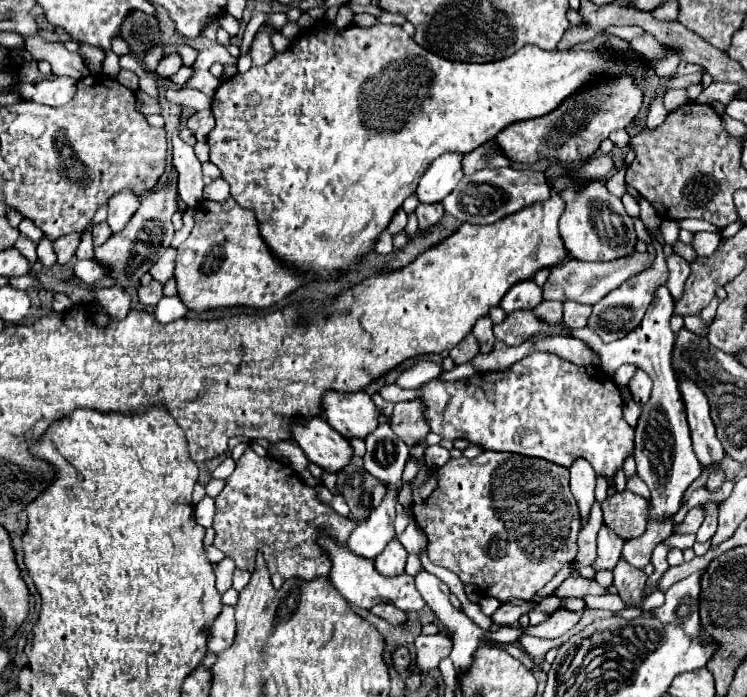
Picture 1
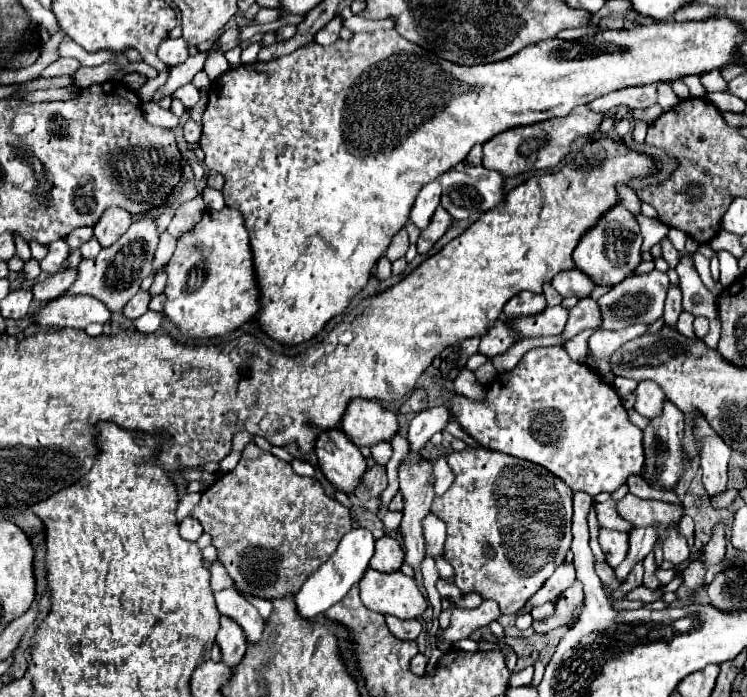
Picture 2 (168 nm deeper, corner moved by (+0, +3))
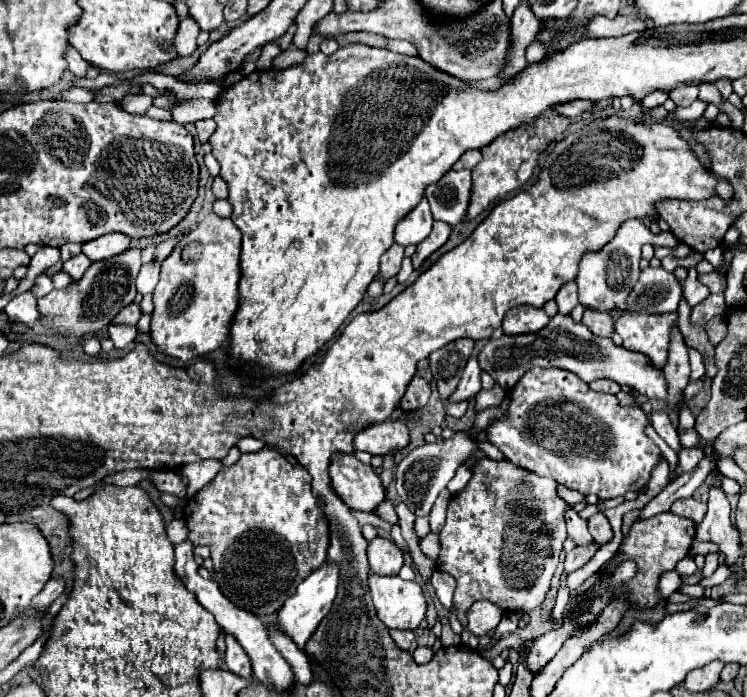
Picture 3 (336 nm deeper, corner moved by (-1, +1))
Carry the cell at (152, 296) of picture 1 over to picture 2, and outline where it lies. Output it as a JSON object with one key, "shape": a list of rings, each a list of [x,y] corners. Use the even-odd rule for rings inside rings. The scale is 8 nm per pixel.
{"shape":[[[139,289],[139,293],[137,293],[137,295],[135,295],[127,305],[125,305],[123,315],[125,315],[125,317],[129,317],[129,319],[137,319],[137,317],[141,317],[141,315],[147,311],[149,301],[151,301],[149,291]]]}

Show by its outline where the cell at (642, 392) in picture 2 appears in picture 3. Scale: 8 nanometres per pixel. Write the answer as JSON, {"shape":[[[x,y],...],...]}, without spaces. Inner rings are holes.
{"shape":[[[656,411],[656,413],[652,413],[652,427],[656,429],[656,433],[676,451],[676,453],[680,453],[680,449],[682,449],[682,445],[680,445],[680,439],[678,439],[678,431],[676,431],[676,427],[672,427],[672,423],[670,423],[670,419],[668,419],[668,413],[666,411]]]}

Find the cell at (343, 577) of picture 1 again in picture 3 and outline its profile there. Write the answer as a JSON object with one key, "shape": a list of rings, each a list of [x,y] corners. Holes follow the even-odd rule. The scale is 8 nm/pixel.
{"shape":[[[370,575],[368,579],[378,619],[390,629],[416,629],[424,619],[424,593],[416,581]]]}

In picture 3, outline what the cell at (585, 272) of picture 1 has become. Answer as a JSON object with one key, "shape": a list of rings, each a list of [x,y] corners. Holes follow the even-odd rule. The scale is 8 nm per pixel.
{"shape":[[[574,281],[566,283],[566,285],[558,291],[556,303],[558,303],[558,313],[570,315],[570,311],[578,305],[578,287],[576,287]]]}

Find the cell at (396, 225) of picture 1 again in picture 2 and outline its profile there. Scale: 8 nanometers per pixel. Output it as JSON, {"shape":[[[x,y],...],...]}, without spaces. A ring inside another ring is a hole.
{"shape":[[[403,227],[391,239],[391,245],[389,245],[389,249],[387,249],[385,255],[387,255],[389,261],[395,261],[395,259],[399,259],[399,257],[403,257],[407,253],[407,247],[409,247],[409,237],[407,237],[407,231]]]}

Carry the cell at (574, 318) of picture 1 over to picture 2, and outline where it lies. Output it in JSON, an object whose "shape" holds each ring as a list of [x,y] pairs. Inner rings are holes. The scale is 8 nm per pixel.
{"shape":[[[587,297],[587,299],[579,299],[579,303],[569,309],[569,321],[565,331],[559,337],[549,337],[549,339],[541,339],[541,345],[565,345],[569,339],[573,339],[573,335],[585,331],[585,329],[597,329],[601,323],[601,313],[597,307],[597,301]]]}

